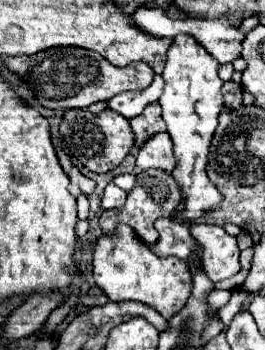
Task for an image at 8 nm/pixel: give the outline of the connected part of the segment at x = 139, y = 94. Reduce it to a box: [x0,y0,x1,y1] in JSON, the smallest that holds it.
[107,75,165,119]

